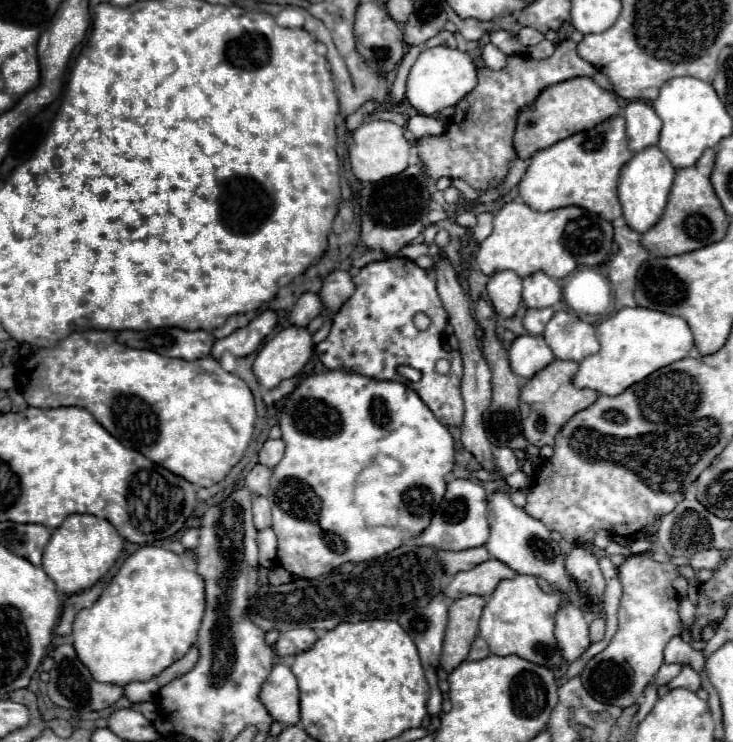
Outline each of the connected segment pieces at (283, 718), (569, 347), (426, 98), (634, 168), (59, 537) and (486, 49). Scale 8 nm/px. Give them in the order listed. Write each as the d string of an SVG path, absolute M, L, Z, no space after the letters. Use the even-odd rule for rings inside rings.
M277 664L261 690L261 702L273 720L293 726L299 724L299 688L289 666Z
M557 310L553 314L543 330L543 338L559 360L581 362L585 356L599 352L593 324L583 322L565 310Z
M449 46L425 48L417 56L409 72L407 100L417 112L431 116L435 112L441 112L447 106L457 104L465 94L469 94L475 88L475 82L477 82L477 66L467 52Z
M651 146L651 150L643 150L643 154L635 154L623 166L621 178L619 178L619 200L623 206L625 222L631 230L645 234L651 226L659 222L667 204L673 176L675 176L675 168L671 166L669 158L657 146Z
M71 514L59 528L53 530L51 540L43 552L43 570L65 594L87 590L111 570L111 566L121 556L123 542L125 540L119 538L111 522L91 514Z
M485 44L483 48L481 48L481 56L483 56L483 62L485 62L485 66L487 68L491 68L491 70L501 70L505 64L507 64L507 54L505 52L501 52L497 46L493 46L493 44Z

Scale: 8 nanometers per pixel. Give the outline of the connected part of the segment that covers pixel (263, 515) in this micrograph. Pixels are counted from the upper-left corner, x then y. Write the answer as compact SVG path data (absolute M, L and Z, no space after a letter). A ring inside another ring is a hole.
M265 498L253 500L253 522L255 522L257 530L271 526L271 508L269 508L269 502Z

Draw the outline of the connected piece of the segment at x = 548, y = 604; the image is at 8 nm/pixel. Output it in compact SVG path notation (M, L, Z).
M517 574L513 580L501 580L499 586L495 588L495 592L489 596L489 602L483 608L483 614L479 620L479 636L487 640L491 652L497 656L515 654L515 656L525 658L533 664L555 668L565 662L565 658L557 650L557 642L555 642L555 634L553 634L555 632L555 610L559 610L559 598L561 598L559 594L545 594L537 586L535 576Z

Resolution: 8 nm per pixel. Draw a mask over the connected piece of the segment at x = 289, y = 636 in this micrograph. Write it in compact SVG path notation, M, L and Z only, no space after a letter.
M295 628L295 630L281 632L279 640L275 642L275 652L279 656L299 654L299 652L307 650L307 646L311 646L311 642L315 642L315 638L317 636L311 628Z

